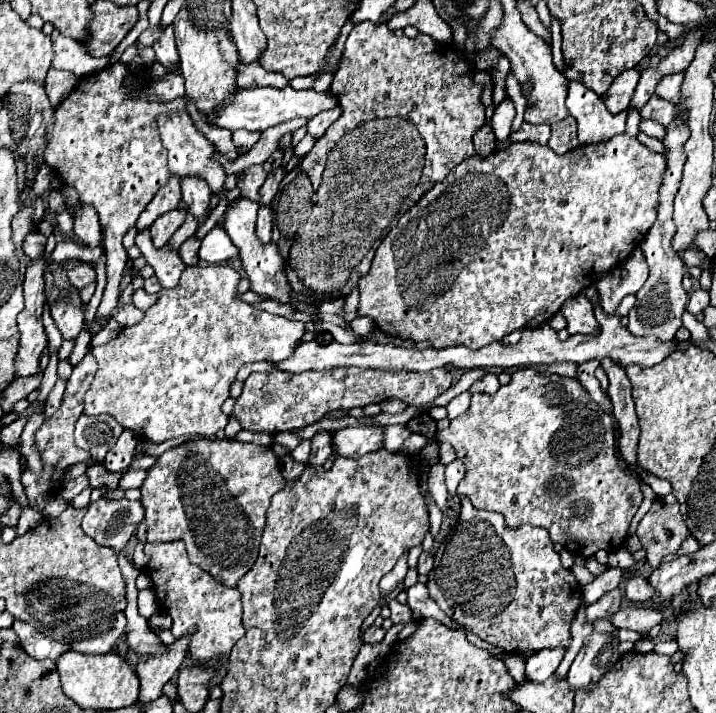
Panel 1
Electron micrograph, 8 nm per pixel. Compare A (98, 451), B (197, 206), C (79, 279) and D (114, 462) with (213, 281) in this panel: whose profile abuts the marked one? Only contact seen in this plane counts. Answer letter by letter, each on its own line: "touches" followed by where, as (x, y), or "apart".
A: touches (108, 414)
B: apart
C: apart
D: touches (133, 432)

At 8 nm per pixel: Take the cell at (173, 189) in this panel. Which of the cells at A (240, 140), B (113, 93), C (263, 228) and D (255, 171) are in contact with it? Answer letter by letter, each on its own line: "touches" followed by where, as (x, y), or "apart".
A: apart
B: touches (152, 198)
C: apart
D: apart

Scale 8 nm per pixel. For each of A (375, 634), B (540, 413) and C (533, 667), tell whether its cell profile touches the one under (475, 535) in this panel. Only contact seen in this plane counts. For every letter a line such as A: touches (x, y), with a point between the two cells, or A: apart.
A: apart
B: touches (506, 521)
C: touches (550, 648)

